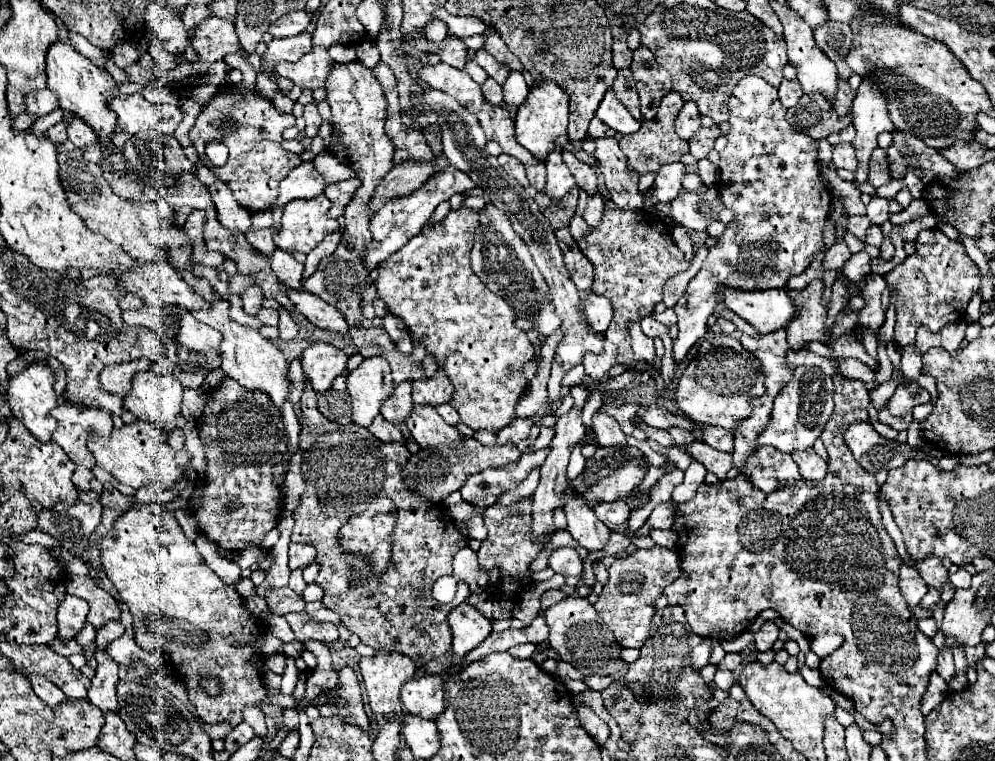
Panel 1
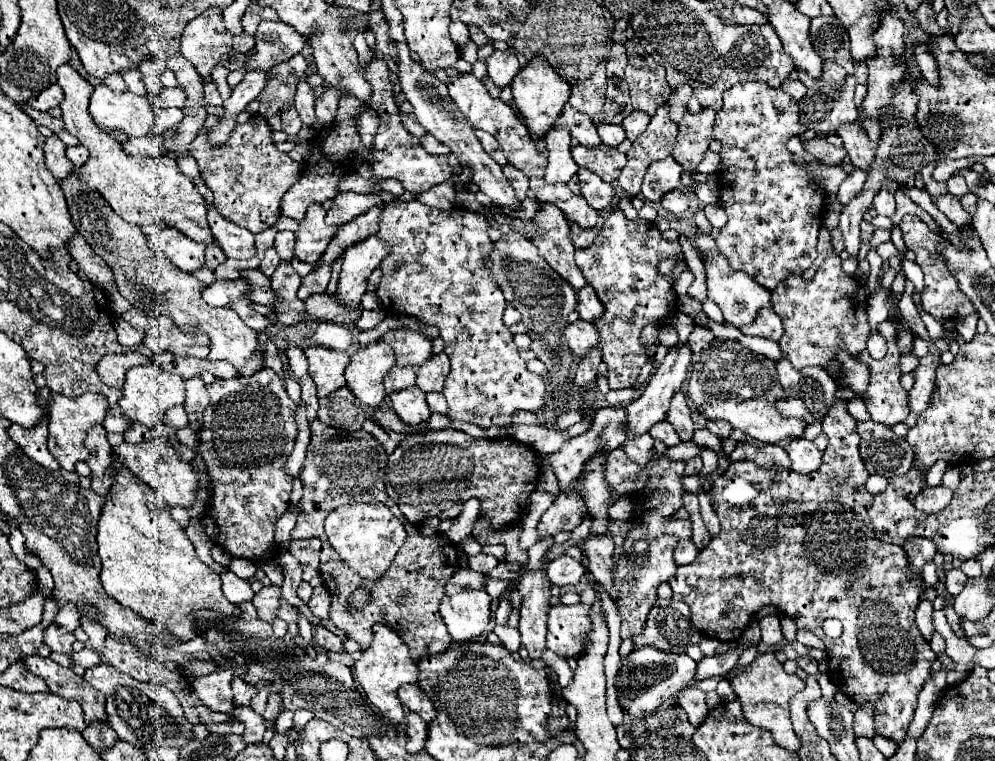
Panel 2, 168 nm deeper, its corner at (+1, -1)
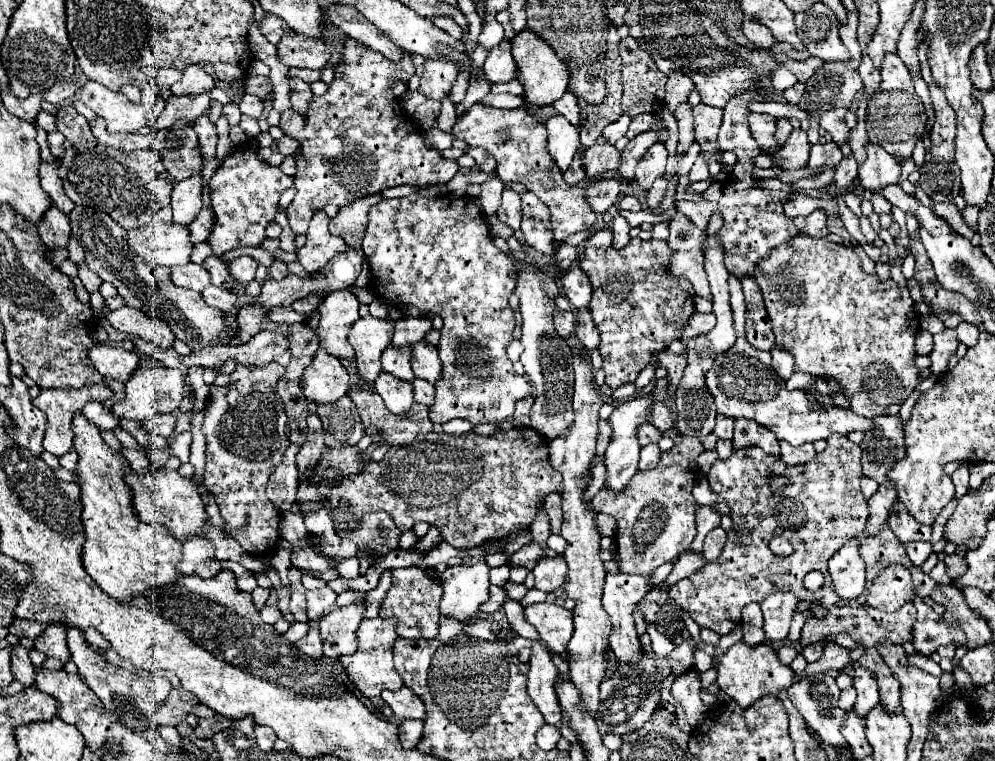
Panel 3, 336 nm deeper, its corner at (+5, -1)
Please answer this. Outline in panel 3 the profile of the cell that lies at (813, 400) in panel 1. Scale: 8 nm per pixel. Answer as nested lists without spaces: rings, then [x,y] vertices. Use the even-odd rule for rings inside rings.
[[[773,348],[771,356],[773,356],[773,368],[775,368],[775,372],[783,380],[787,380],[791,376],[791,372],[793,372],[793,356],[789,352],[785,352],[785,350],[779,350],[779,348]]]

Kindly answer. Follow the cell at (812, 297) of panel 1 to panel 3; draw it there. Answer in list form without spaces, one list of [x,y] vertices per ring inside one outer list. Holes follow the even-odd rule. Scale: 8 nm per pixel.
[[[805,234],[797,236],[797,240],[793,240],[791,246],[779,246],[771,252],[771,256],[767,260],[761,260],[757,270],[755,270],[755,280],[757,280],[757,284],[763,292],[763,300],[765,300],[771,324],[773,324],[773,334],[775,334],[777,346],[787,348],[787,352],[793,354],[795,372],[805,372],[805,374],[811,374],[811,376],[833,376],[835,380],[839,380],[843,384],[843,394],[851,402],[851,410],[859,416],[875,418],[875,416],[893,416],[893,414],[899,412],[899,408],[903,406],[903,402],[909,398],[909,394],[913,392],[913,388],[919,382],[919,370],[913,364],[913,358],[917,356],[913,340],[915,340],[915,334],[919,332],[919,316],[913,310],[913,300],[911,300],[911,294],[909,294],[907,288],[897,286],[893,280],[889,280],[887,284],[881,284],[877,274],[873,274],[873,276],[865,274],[861,270],[859,256],[851,248],[835,244],[831,240],[813,240]]]

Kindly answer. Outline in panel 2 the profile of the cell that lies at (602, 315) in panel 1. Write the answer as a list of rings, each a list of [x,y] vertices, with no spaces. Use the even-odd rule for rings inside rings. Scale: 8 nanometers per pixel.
[[[585,284],[579,292],[577,292],[577,312],[581,316],[581,320],[593,322],[597,316],[601,316],[605,308],[601,308],[601,302],[593,290],[591,284]]]

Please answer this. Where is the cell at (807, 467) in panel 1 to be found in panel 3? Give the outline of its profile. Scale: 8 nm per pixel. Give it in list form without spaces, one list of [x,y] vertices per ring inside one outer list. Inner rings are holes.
[[[781,442],[781,460],[789,466],[793,464],[807,464],[815,458],[815,448],[813,444],[801,444],[801,446],[791,446],[791,444],[785,444]]]

